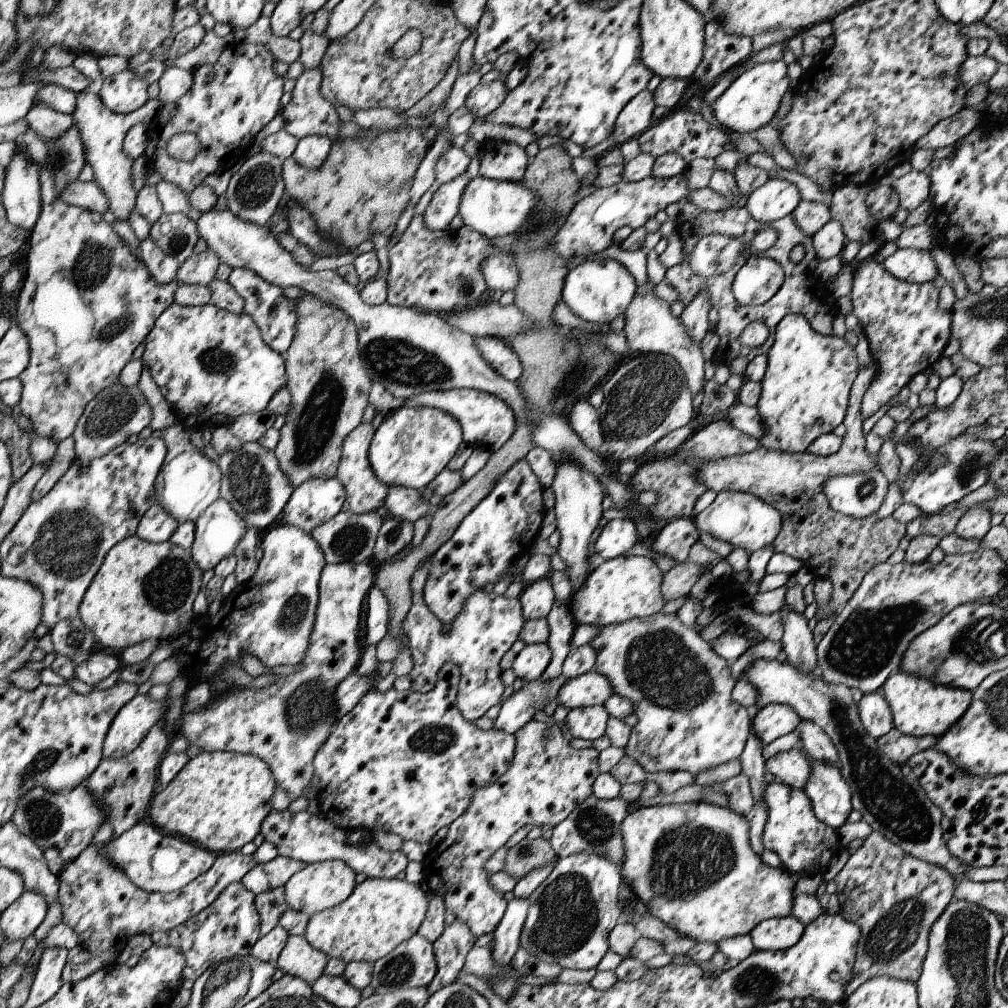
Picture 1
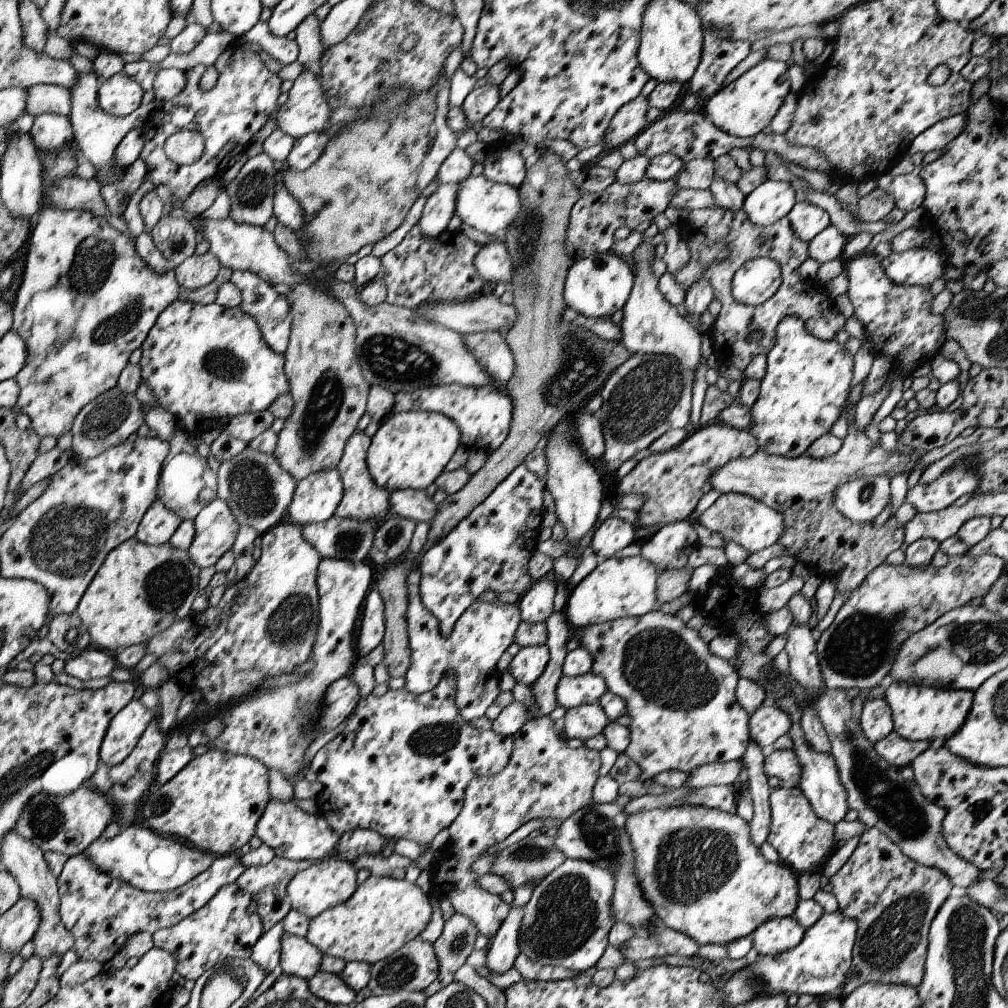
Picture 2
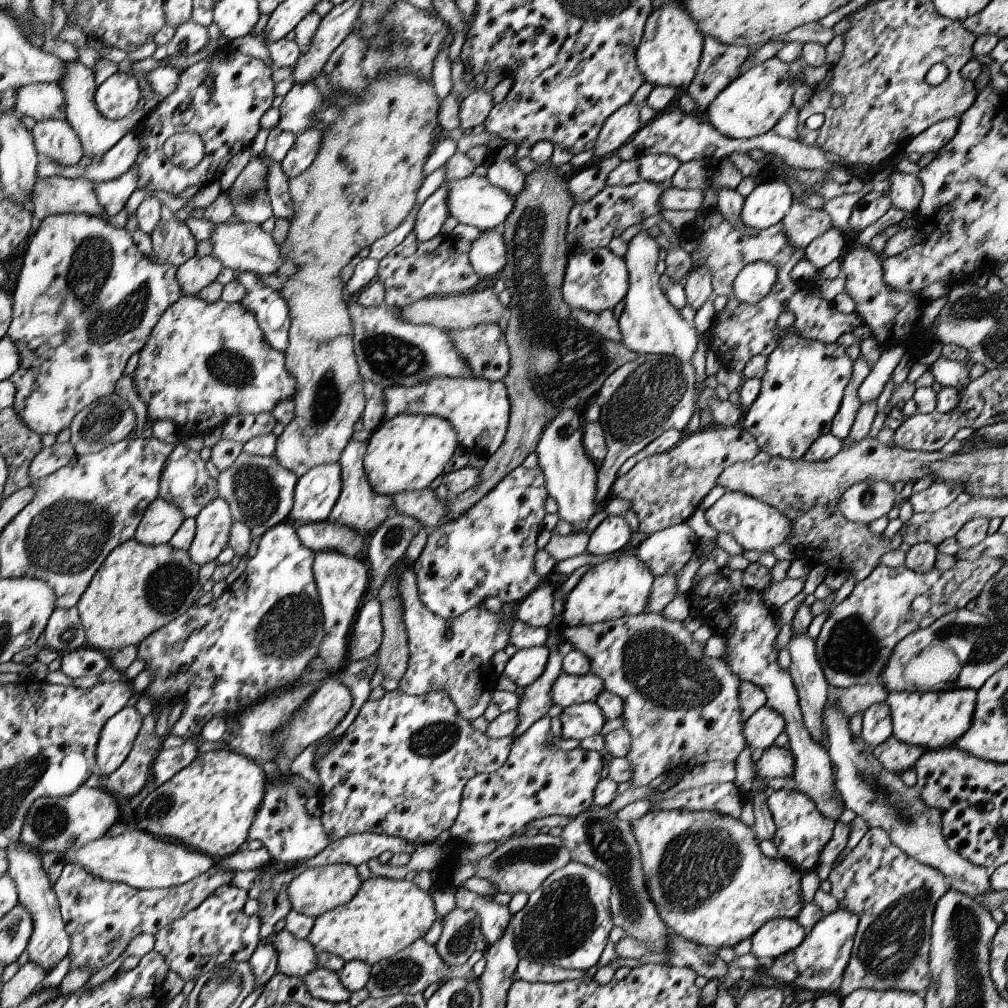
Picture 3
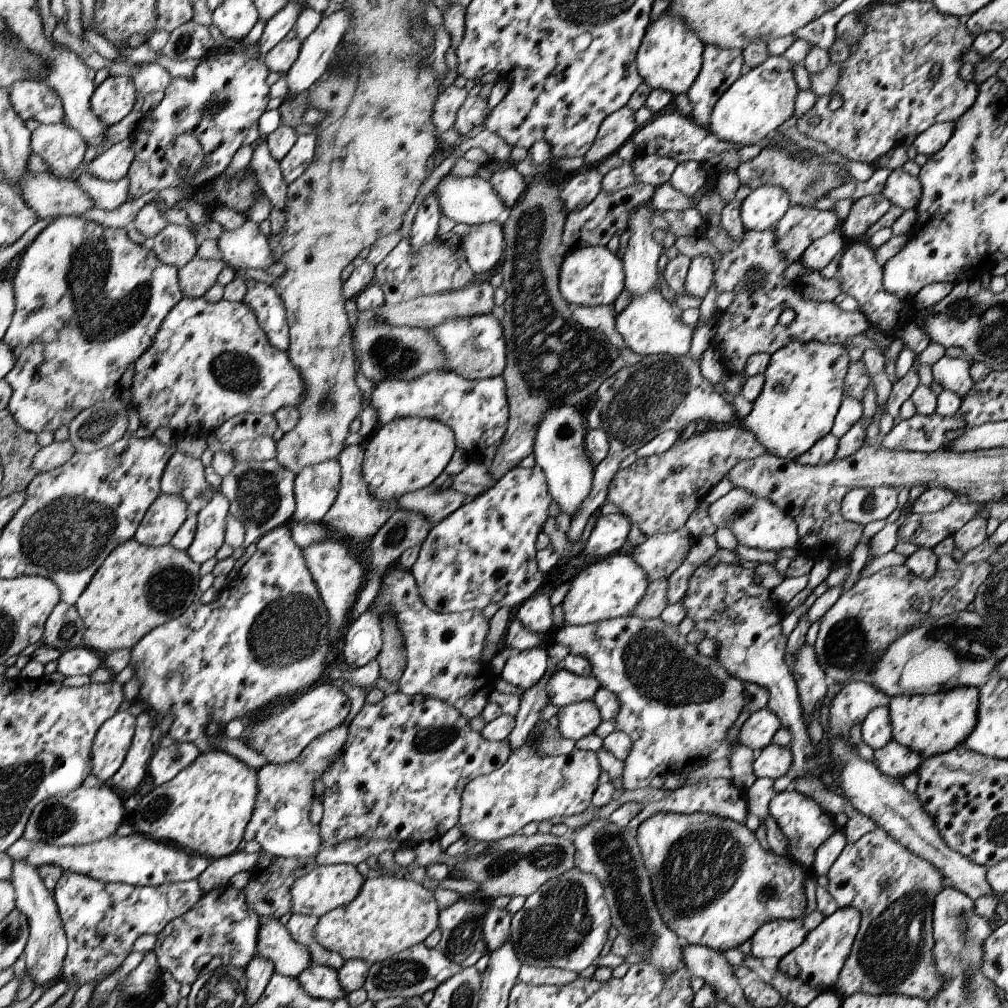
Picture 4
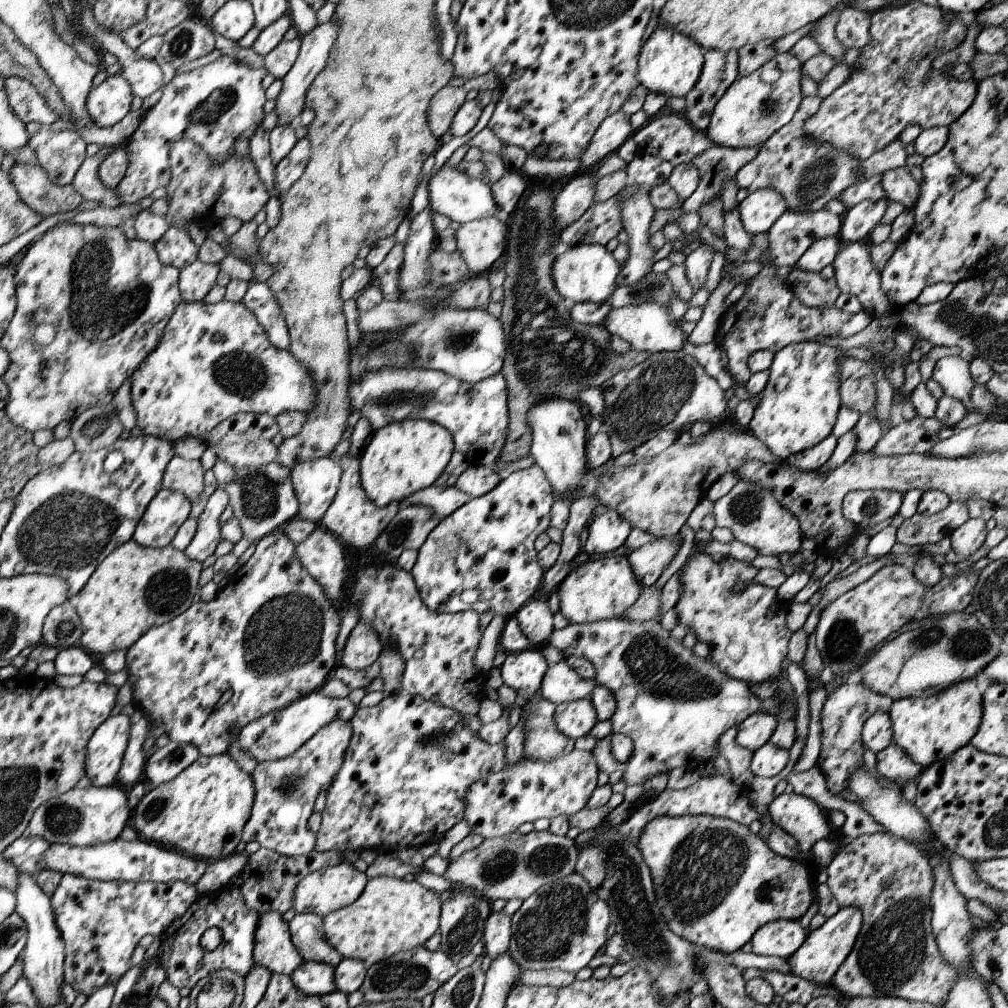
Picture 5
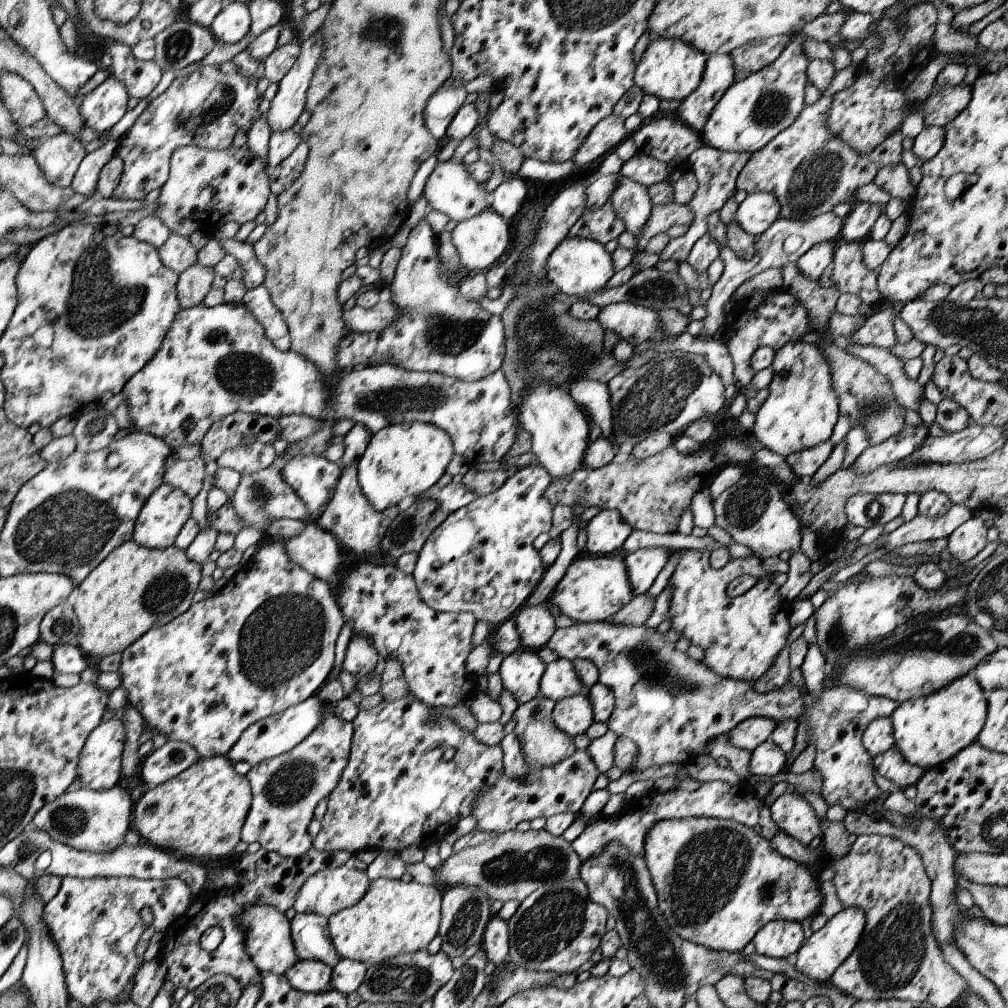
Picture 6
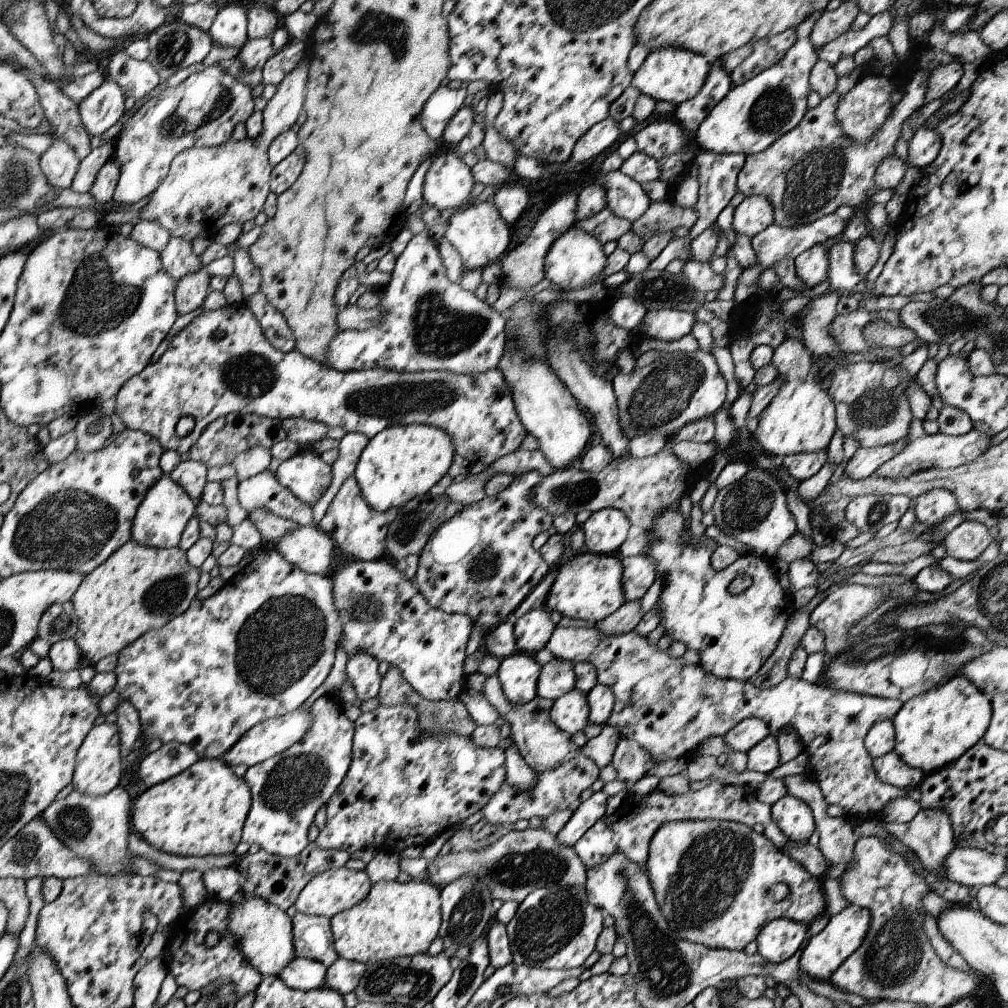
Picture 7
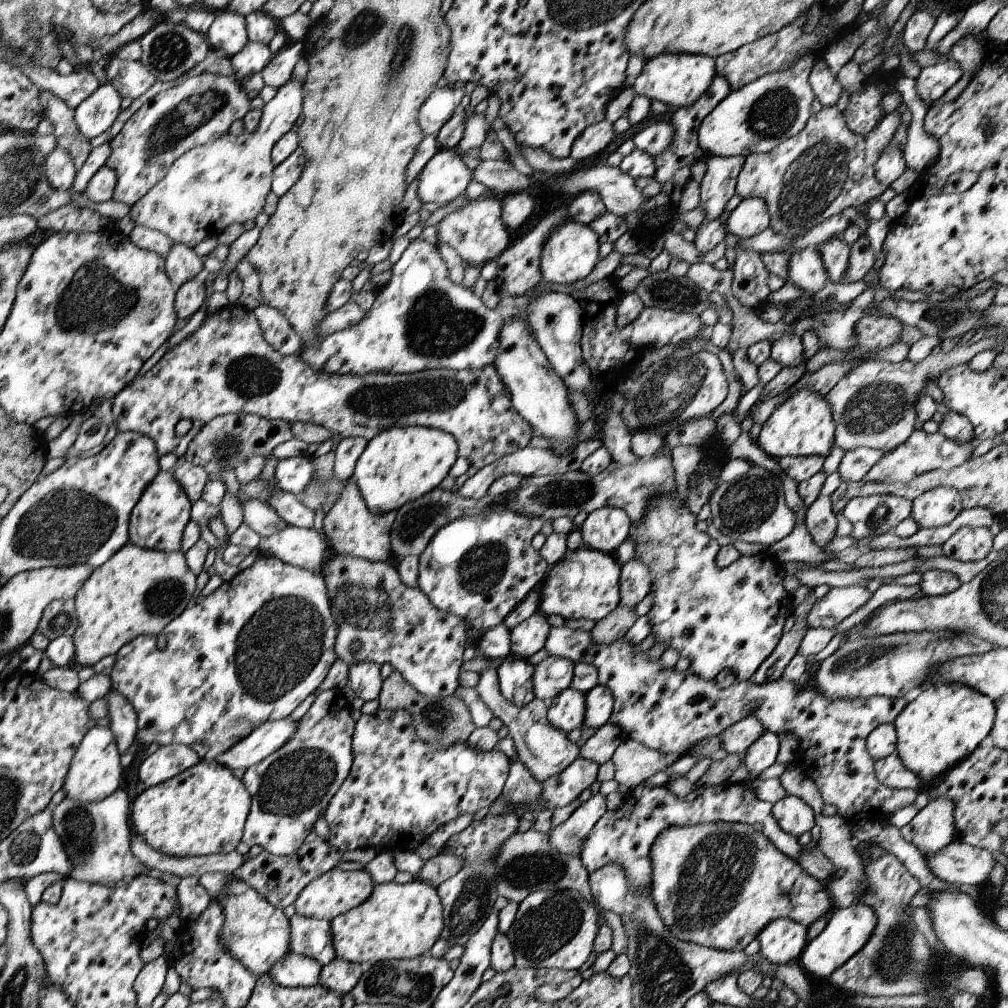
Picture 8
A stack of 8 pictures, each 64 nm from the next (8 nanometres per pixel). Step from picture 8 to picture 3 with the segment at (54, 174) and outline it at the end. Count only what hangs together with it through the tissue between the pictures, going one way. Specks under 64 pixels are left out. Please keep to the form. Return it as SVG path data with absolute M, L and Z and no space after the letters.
M66 120L38 121L31 133L36 152L48 156L60 166L78 165L84 155L78 135Z

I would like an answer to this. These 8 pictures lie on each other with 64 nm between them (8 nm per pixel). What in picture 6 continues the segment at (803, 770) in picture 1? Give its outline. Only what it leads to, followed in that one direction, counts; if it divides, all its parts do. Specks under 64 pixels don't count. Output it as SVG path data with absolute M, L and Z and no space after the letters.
M768 737L751 752L749 769L752 775L775 775L786 766L785 754Z

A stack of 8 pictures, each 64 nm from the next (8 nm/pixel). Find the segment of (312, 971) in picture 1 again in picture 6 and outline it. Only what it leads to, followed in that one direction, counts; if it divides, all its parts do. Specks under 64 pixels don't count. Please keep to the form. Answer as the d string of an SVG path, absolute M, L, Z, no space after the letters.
M253 904L244 906L244 910L239 916L239 922L245 927L245 947L252 962L257 966L263 975L276 973L283 975L300 960L297 949L292 946L290 936L290 923L288 917L272 905Z

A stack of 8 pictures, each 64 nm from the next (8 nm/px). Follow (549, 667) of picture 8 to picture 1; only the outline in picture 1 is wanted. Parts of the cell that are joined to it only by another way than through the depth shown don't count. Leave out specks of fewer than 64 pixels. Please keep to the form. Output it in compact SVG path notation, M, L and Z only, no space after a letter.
M592 670L567 679L559 688L557 702L572 710L603 705L604 701L612 694L614 694L614 690L608 678Z

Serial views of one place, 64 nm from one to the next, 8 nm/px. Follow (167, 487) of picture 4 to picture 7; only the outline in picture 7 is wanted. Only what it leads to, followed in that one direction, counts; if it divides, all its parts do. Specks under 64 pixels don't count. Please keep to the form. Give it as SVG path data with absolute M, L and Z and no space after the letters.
M187 460L180 462L168 475L186 491L186 494L189 494L194 502L198 502L207 483L207 469L205 464Z

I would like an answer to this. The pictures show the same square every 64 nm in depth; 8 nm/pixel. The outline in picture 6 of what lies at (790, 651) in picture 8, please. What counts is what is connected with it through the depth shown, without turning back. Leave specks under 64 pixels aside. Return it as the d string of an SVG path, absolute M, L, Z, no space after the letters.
M805 623L791 628L784 648L780 650L778 656L776 656L776 660L774 660L776 664L764 676L752 682L756 692L767 693L778 688L778 686L783 687L789 682L789 674L791 672L791 668L789 667L789 646L792 646L795 640L803 636L804 629Z

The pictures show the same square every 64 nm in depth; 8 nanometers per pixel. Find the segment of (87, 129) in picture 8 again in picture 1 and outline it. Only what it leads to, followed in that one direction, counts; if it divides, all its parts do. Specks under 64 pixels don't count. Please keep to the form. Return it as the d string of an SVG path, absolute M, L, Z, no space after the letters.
M129 69L102 79L96 87L100 100L112 112L127 115L144 106L148 100L148 86Z

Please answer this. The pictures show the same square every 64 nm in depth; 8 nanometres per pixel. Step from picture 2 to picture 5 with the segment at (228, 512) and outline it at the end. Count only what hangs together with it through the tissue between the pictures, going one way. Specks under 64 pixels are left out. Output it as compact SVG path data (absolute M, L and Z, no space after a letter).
M218 487L208 499L204 511L197 519L197 531L192 542L183 550L191 559L204 562L208 556L216 553L221 544L218 519L229 504L229 493Z

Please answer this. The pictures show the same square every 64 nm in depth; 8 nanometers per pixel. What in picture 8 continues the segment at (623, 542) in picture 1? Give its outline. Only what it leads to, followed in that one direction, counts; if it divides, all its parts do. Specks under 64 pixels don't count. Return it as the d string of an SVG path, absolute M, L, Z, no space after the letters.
M603 506L596 509L593 513L587 514L587 518L579 528L583 540L582 545L597 551L615 554L620 544L627 540L631 523L631 518L622 508Z

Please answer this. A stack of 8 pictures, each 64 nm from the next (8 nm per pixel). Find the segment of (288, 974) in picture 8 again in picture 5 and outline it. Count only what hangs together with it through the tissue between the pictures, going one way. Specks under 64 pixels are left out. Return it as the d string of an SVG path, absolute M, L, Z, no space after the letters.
M305 961L289 977L293 979L300 990L309 995L324 996L337 989L335 968L326 963Z

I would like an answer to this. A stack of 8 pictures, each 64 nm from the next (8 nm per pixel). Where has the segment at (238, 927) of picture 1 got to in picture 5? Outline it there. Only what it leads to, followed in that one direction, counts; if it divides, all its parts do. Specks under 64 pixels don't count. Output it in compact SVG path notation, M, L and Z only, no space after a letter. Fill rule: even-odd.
M228 885L218 891L200 895L197 902L177 918L168 929L165 929L157 956L160 964L166 969L167 978L176 988L194 988L196 983L208 977L210 972L228 968L245 978L253 969L254 932L256 932L258 914L244 902L239 887ZM216 926L222 931L222 942L212 952L208 952L200 945L202 934Z

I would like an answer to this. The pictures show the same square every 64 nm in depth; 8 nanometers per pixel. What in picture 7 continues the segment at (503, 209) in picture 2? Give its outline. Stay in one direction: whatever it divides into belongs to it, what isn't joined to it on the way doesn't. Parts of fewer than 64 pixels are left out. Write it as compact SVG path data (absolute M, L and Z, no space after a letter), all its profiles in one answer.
M452 148L440 154L426 172L423 202L440 210L458 210L470 197L475 182L470 168Z

